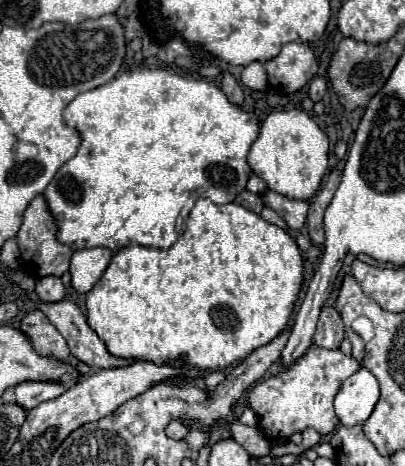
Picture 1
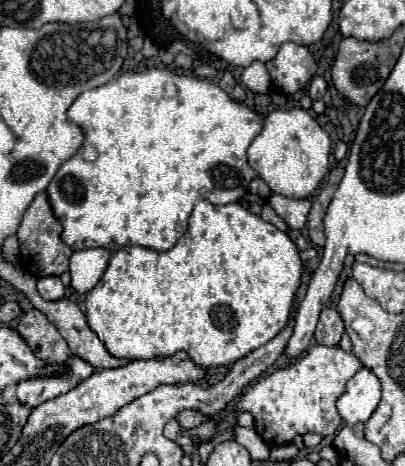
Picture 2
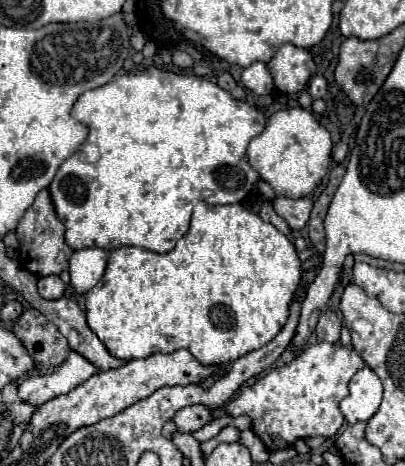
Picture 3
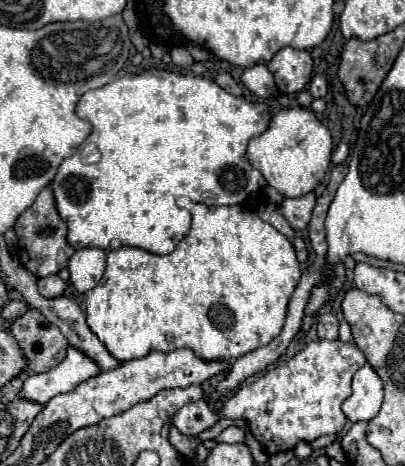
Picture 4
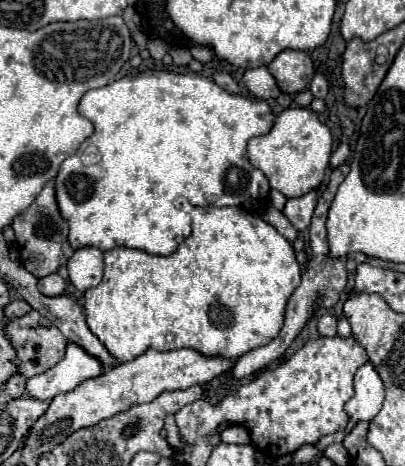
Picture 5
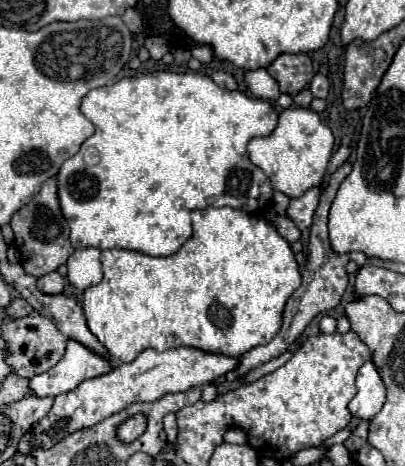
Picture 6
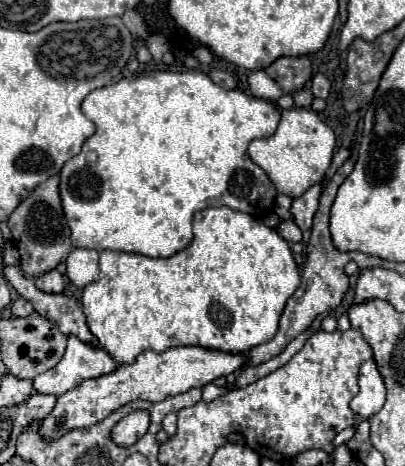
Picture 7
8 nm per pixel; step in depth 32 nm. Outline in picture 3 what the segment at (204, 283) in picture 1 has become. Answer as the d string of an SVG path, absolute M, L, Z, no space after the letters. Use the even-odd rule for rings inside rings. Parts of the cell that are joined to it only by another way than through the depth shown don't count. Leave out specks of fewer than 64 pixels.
M198 202L192 210L188 234L172 252L156 254L134 246L110 252L102 280L86 294L86 320L108 352L120 360L186 348L202 364L226 364L266 346L282 330L300 278L302 270L294 244L272 224L262 222L242 204L208 206Z

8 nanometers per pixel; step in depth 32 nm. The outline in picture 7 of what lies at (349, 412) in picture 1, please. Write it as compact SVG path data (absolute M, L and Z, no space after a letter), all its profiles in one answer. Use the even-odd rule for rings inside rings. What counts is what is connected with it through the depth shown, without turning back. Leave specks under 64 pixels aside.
M366 360L360 366L358 384L360 384L360 392L352 398L350 408L360 418L372 418L384 406L384 402L386 402L384 380L382 380L374 360Z

